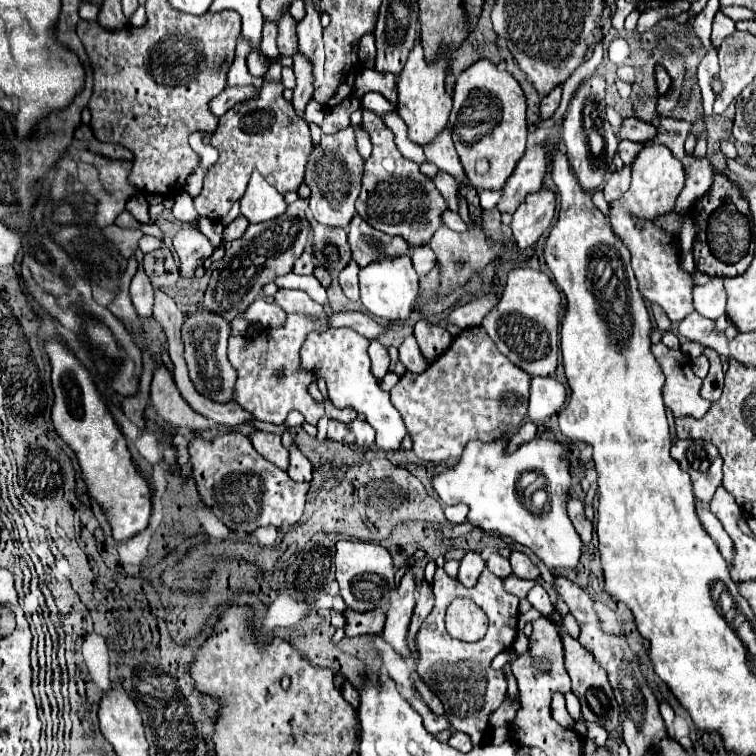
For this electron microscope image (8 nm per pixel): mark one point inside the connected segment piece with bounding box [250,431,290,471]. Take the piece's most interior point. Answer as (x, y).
(269, 445)

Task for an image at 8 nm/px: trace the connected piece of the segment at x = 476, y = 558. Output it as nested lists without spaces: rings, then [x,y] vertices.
[[[468,551],[468,553],[464,555],[464,559],[460,561],[458,581],[460,581],[462,585],[466,585],[466,587],[474,587],[484,567],[486,567],[486,561],[484,561],[478,553]]]

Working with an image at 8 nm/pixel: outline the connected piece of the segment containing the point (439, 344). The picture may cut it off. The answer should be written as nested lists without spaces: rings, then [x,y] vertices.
[[[420,319],[414,325],[414,337],[416,337],[420,351],[428,363],[432,363],[436,357],[440,357],[450,347],[450,343],[454,339],[444,327],[432,325],[426,319]]]

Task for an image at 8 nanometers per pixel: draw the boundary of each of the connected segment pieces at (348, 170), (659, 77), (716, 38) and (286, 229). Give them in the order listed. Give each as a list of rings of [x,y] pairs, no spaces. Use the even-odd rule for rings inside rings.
[[[346,127],[334,135],[324,135],[322,143],[312,149],[312,157],[306,165],[304,181],[312,189],[310,209],[318,223],[326,227],[346,229],[354,217],[354,203],[360,193],[360,177],[364,171],[364,159],[356,151],[356,135],[352,127]]]
[[[656,65],[656,89],[658,89],[658,95],[666,95],[672,87],[672,79],[668,75],[668,71],[662,67],[662,65]]]
[[[718,11],[716,17],[714,17],[714,27],[712,27],[712,45],[718,49],[720,43],[722,43],[722,39],[728,37],[728,35],[732,35],[734,31],[736,31],[736,23],[728,15],[724,15],[722,11]]]
[[[308,197],[298,199],[296,203],[292,203],[288,207],[288,213],[284,213],[284,217],[276,217],[272,221],[250,225],[242,237],[230,241],[220,263],[214,263],[214,271],[210,275],[210,283],[208,283],[208,289],[204,295],[204,307],[208,307],[208,309],[220,313],[222,317],[228,317],[228,321],[232,321],[234,317],[242,315],[248,309],[248,307],[236,307],[236,303],[246,303],[246,305],[252,303],[256,297],[262,295],[262,289],[266,283],[274,281],[280,275],[288,275],[294,267],[294,261],[302,255],[302,251],[306,249],[308,239],[310,239],[310,223],[306,219],[306,207],[308,207]]]

